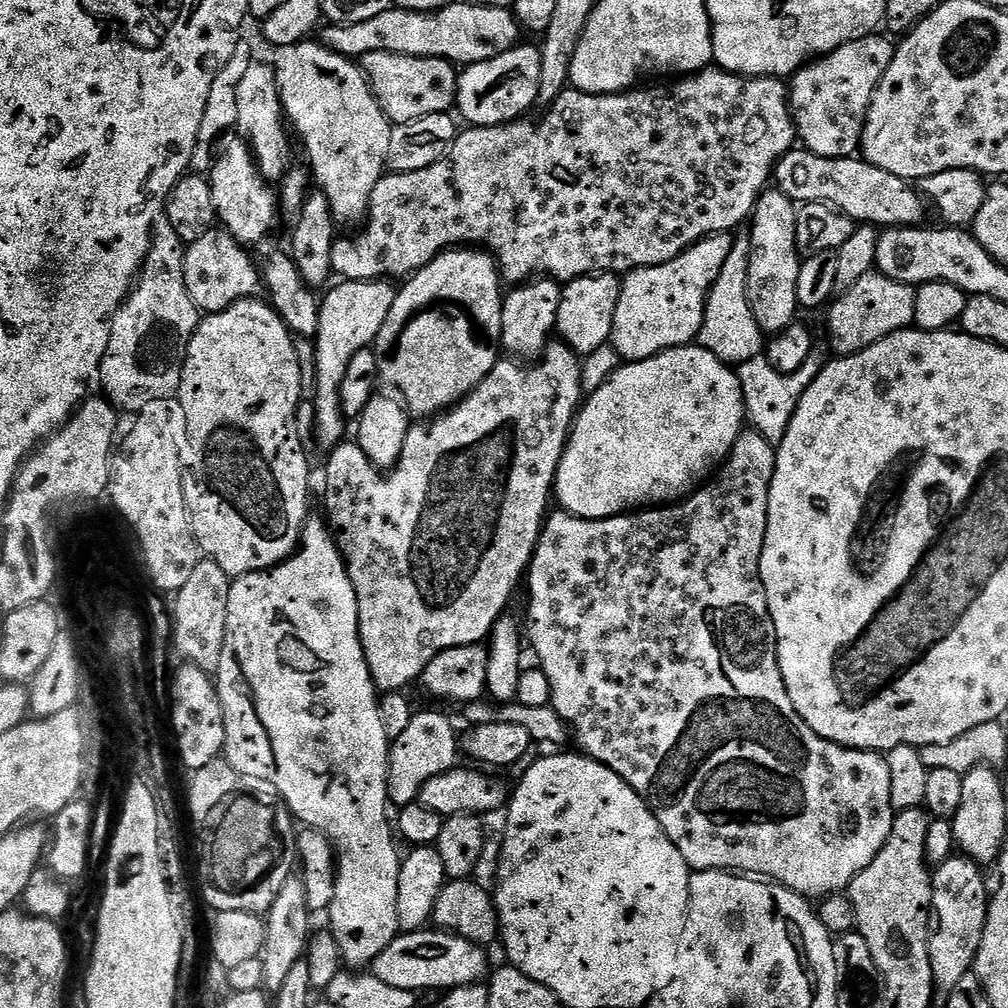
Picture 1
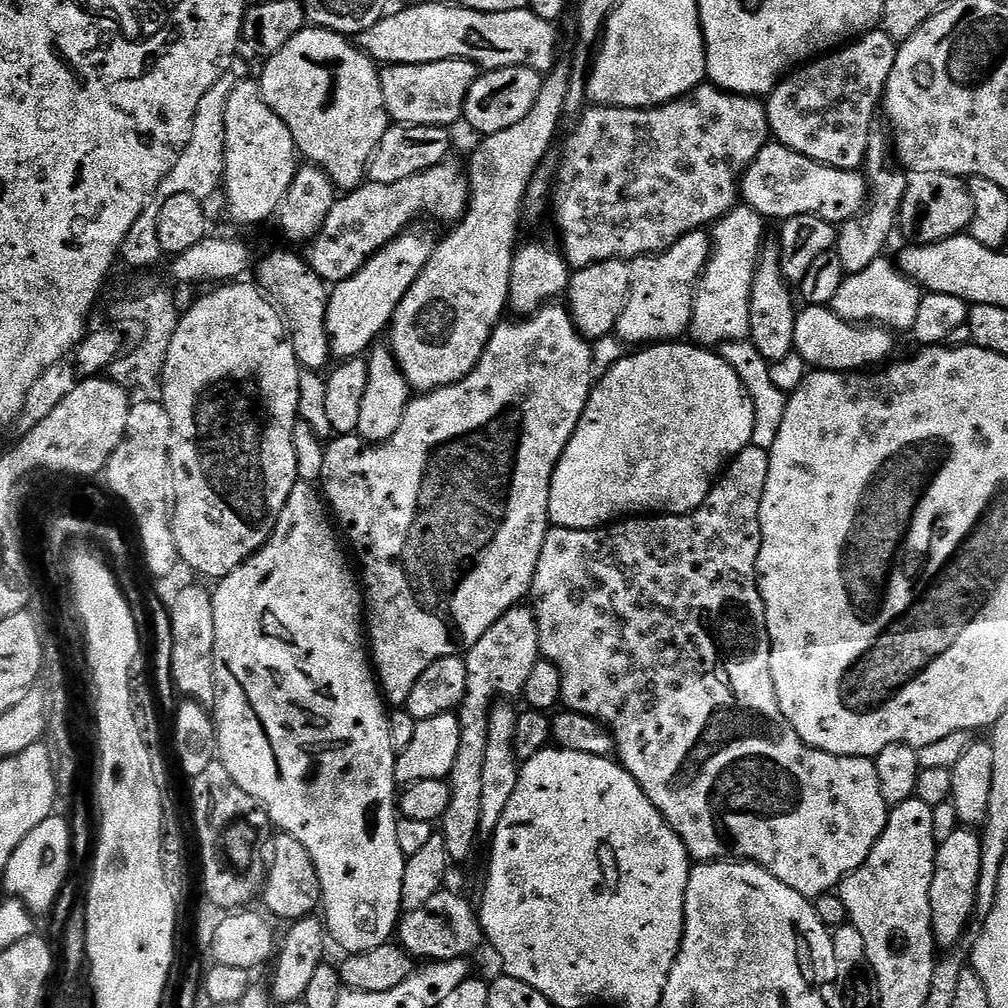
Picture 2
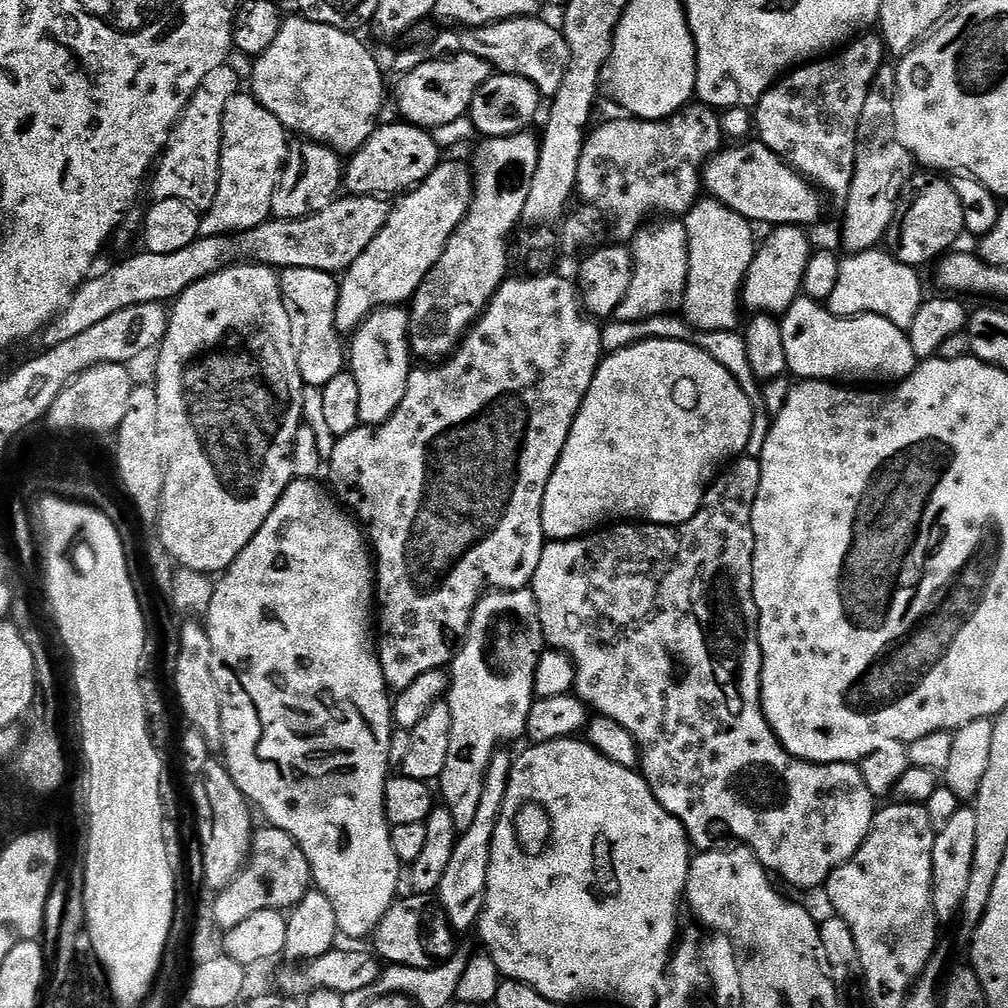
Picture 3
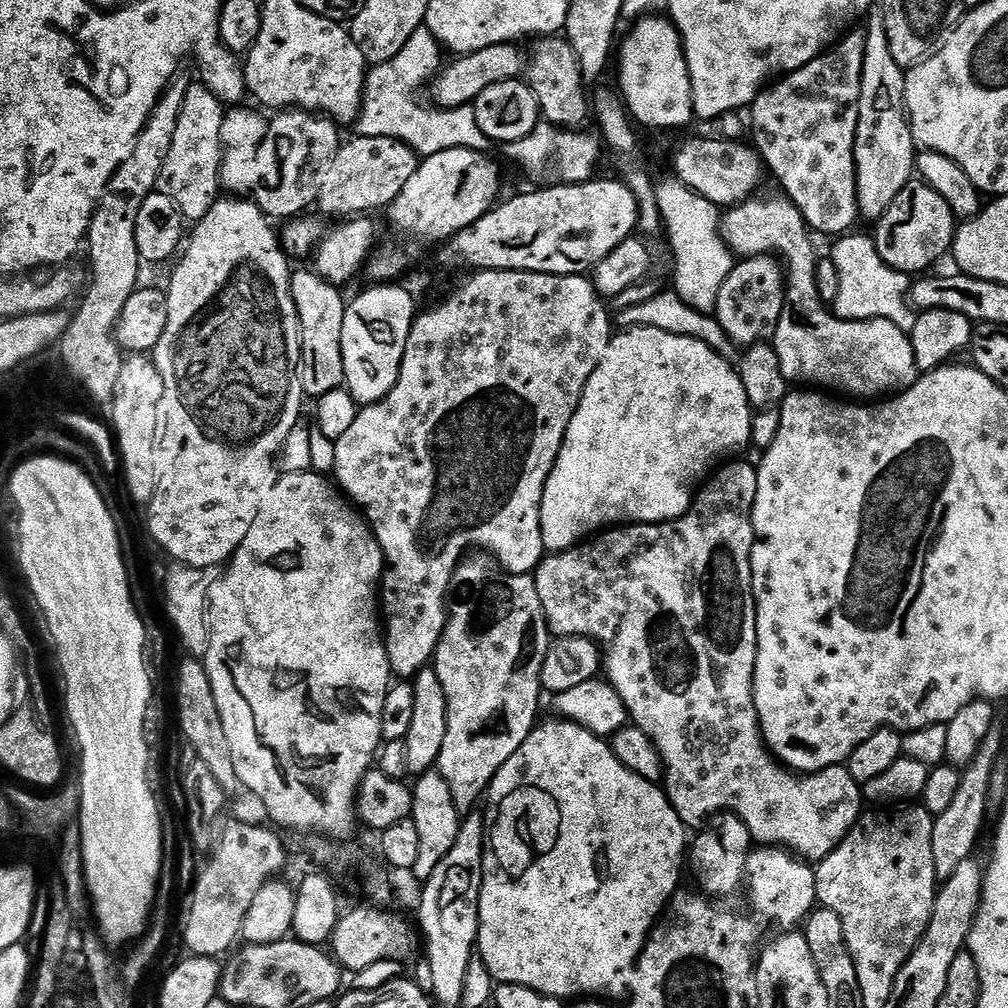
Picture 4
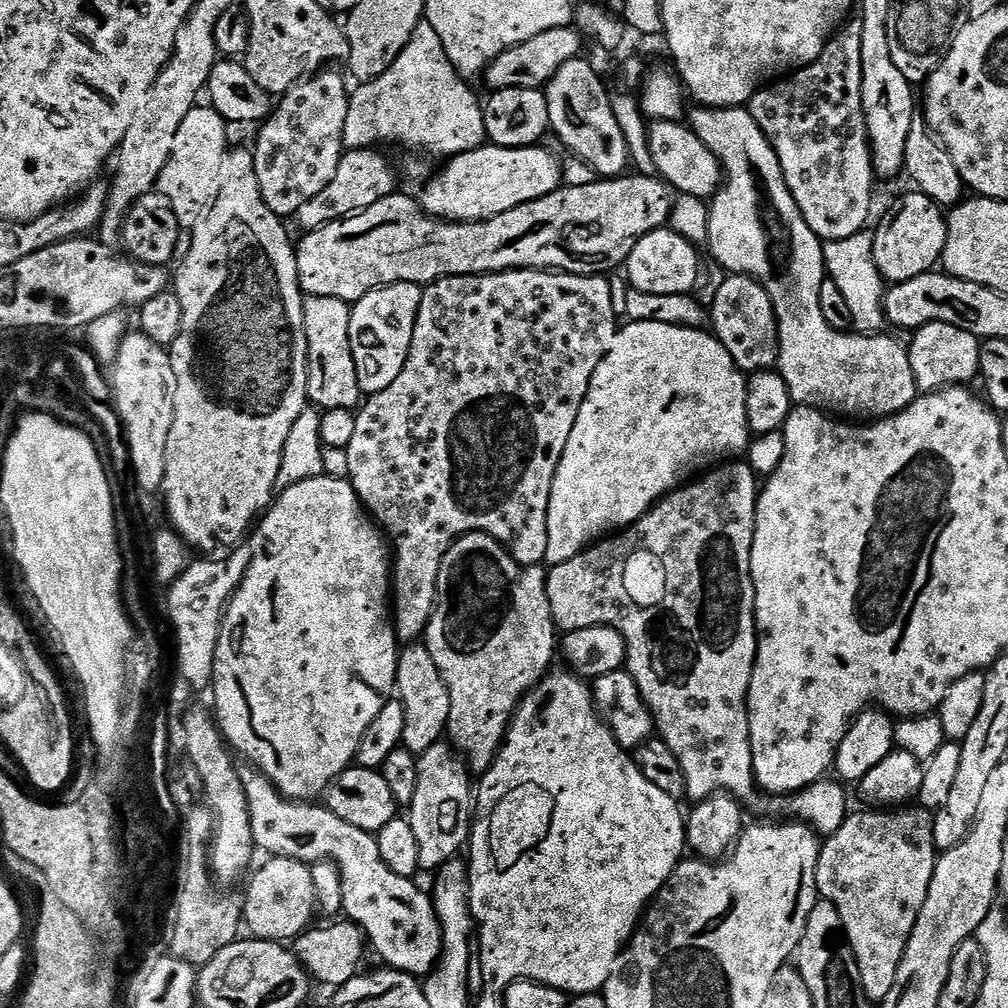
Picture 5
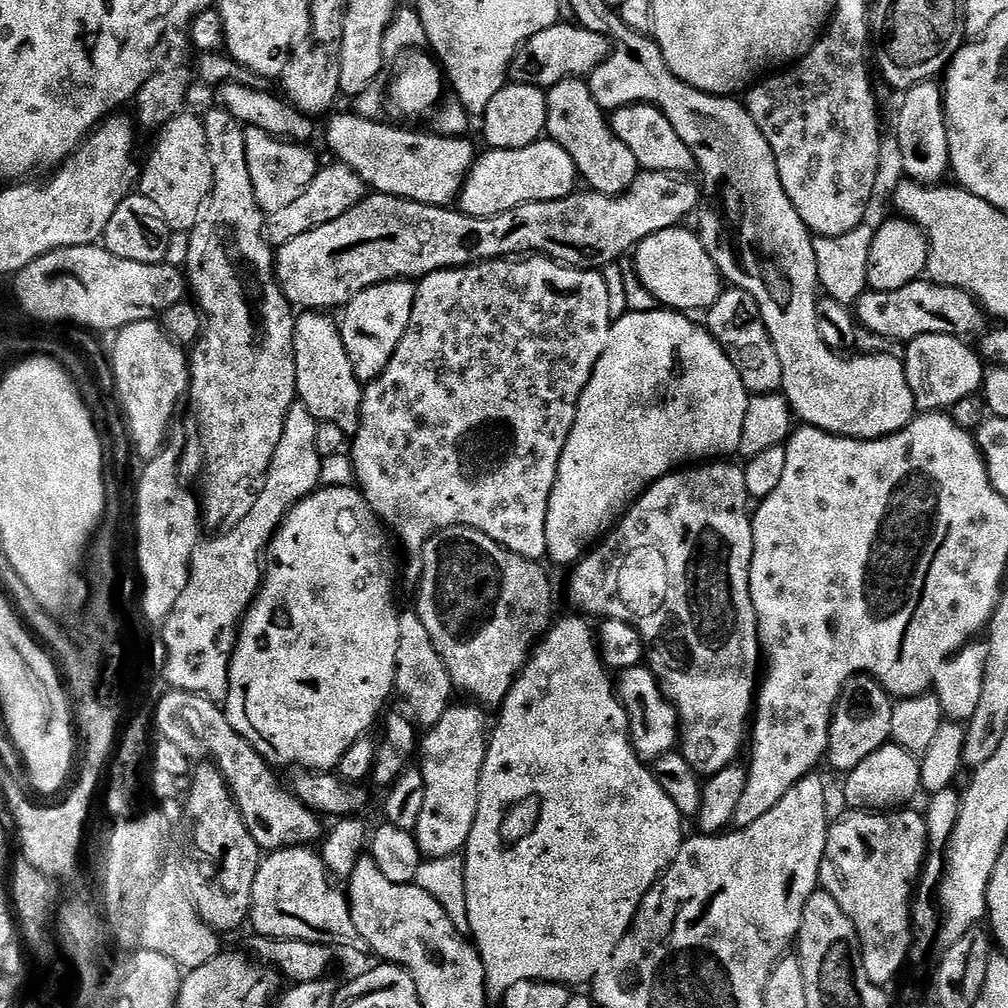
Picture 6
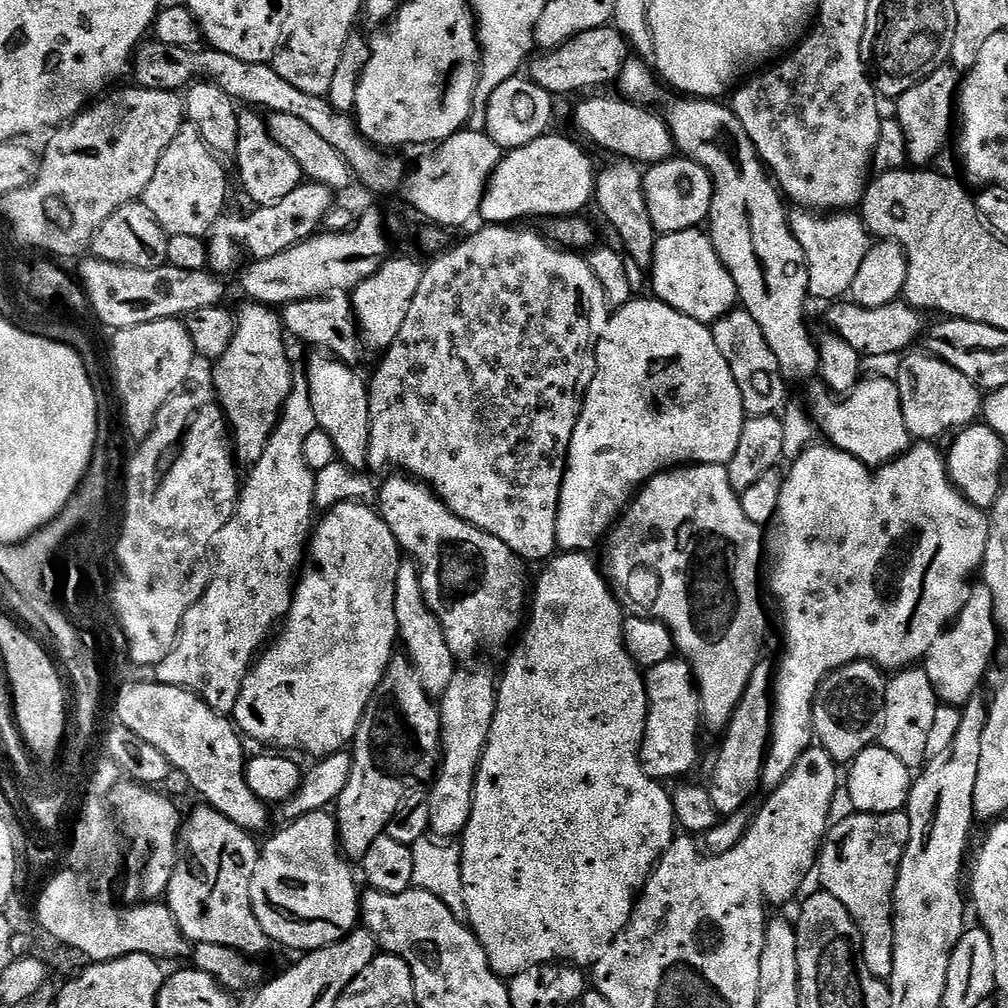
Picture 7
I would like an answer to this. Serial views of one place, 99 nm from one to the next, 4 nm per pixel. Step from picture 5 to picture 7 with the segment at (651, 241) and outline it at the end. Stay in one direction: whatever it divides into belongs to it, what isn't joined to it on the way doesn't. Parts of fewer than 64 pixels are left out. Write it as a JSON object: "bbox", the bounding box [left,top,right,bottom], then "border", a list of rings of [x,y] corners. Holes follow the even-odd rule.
{"bbox":[650,228,738,324],"border":[[[700,228],[657,235],[650,269],[650,288],[651,284],[656,291],[653,292],[655,299],[694,318],[699,324],[715,324],[718,318],[731,312],[738,304],[734,278],[730,278],[730,270],[726,270],[722,258],[718,258],[712,237]]]}

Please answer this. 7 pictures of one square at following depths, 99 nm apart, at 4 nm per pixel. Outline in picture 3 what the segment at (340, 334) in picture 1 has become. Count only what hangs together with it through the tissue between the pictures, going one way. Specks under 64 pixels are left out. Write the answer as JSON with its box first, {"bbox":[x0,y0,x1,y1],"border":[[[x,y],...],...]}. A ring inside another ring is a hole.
{"bbox":[336,159,474,334],"border":[[[445,159],[427,178],[416,185],[415,188],[403,193],[399,197],[400,205],[393,207],[388,214],[386,226],[362,250],[362,254],[343,273],[340,280],[340,293],[338,294],[338,310],[336,311],[336,325],[341,334],[351,334],[371,312],[380,308],[404,306],[415,296],[418,286],[430,274],[430,270],[442,258],[442,250],[446,250],[446,242],[458,230],[458,226],[466,218],[472,205],[472,184],[474,177],[472,169],[467,163],[459,164],[456,160]]]}

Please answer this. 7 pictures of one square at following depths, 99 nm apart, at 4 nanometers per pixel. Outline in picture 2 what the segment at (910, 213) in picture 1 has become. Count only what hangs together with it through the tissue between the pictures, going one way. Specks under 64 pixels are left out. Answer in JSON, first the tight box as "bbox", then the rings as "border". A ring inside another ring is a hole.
{"bbox":[740,142,870,226],"border":[[[769,142],[758,154],[758,158],[754,158],[754,162],[750,162],[750,166],[745,170],[744,177],[740,180],[740,196],[745,205],[752,207],[768,222],[783,222],[798,214],[810,214],[839,226],[864,211],[870,200],[870,184],[863,171],[851,172],[819,164],[806,158],[806,154],[790,150],[785,144]]]}

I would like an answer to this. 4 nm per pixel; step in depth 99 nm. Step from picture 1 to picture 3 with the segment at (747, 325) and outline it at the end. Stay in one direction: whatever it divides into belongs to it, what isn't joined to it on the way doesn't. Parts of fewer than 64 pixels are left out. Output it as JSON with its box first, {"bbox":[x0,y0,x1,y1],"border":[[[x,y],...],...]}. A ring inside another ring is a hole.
{"bbox":[681,198,758,331],"border":[[[702,198],[684,216],[687,230],[687,282],[681,304],[685,323],[695,331],[737,331],[742,301],[740,291],[758,247],[755,227],[736,211],[711,198]]]}

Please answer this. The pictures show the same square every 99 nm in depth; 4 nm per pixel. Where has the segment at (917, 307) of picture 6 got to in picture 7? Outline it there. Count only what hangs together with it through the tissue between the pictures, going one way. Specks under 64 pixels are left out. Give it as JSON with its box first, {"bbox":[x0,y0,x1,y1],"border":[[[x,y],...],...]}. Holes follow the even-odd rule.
{"bbox":[828,302,925,357],"border":[[[836,302],[829,308],[832,308],[828,312],[828,320],[832,323],[829,324],[831,331],[846,338],[846,342],[850,342],[850,346],[865,357],[892,356],[900,351],[903,353],[915,345],[912,344],[915,340],[917,343],[921,339],[922,329],[925,327],[924,320],[920,317],[923,316],[921,309],[913,308],[907,302],[897,302],[877,308],[863,308],[851,302]]]}

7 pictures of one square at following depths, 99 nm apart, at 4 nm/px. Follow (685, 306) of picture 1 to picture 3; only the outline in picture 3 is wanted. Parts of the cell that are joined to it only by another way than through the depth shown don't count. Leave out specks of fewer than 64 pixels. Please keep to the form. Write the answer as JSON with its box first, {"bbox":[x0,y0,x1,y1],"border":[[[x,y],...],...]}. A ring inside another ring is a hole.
{"bbox":[615,219,687,322],"border":[[[653,219],[632,237],[630,251],[630,290],[626,290],[622,302],[618,302],[615,319],[638,322],[651,316],[675,313],[683,302],[687,282],[687,230],[683,219]]]}

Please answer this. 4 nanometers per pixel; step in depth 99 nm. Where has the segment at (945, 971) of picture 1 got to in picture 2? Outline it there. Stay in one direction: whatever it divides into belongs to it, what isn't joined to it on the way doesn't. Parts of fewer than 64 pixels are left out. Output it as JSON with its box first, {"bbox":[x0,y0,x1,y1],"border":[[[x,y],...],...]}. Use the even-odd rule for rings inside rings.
{"bbox":[930,826,982,950],"border":[[[961,826],[956,829],[950,838],[939,841],[934,862],[934,878],[930,882],[930,914],[932,915],[932,933],[937,945],[947,950],[957,947],[968,928],[968,923],[974,920],[976,910],[976,895],[978,894],[978,878],[980,877],[980,859],[982,846],[979,835],[971,827]]]}

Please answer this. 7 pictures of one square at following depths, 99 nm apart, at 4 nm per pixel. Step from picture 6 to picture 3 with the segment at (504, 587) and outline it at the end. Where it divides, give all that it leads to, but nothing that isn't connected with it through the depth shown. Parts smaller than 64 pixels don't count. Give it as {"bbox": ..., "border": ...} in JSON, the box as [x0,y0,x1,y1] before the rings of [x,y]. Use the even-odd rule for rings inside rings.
{"bbox":[438,587,546,833],"border":[[[531,587],[518,590],[489,590],[476,601],[468,622],[468,634],[457,647],[450,665],[450,679],[446,703],[450,706],[450,750],[446,754],[446,766],[438,781],[438,796],[443,807],[450,810],[457,833],[470,830],[478,815],[478,802],[482,799],[482,786],[490,758],[501,746],[523,737],[528,731],[530,706],[535,690],[535,670],[539,658],[546,649],[544,631],[540,621],[538,602]]]}

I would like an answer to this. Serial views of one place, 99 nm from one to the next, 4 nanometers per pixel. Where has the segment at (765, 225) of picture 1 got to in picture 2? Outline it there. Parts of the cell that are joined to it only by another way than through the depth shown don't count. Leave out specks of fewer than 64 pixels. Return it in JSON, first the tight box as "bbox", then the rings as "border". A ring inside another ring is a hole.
{"bbox":[747,246,798,364],"border":[[[768,246],[760,253],[756,272],[753,274],[749,310],[750,328],[747,339],[752,341],[752,345],[756,347],[758,354],[762,354],[762,358],[769,364],[782,362],[782,358],[789,356],[796,346],[794,322],[796,321],[798,304],[794,299],[793,289],[782,274],[779,247],[772,246],[772,248],[769,248]],[[792,296],[794,301],[792,301]]]}

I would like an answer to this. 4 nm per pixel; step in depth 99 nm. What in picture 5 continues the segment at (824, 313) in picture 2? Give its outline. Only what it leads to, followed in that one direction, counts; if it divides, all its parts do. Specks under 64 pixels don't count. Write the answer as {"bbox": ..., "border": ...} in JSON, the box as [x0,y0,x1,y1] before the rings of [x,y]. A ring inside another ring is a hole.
{"bbox":[687,106,918,422],"border":[[[703,106],[693,107],[687,115],[687,123],[692,129],[694,135],[707,146],[714,154],[714,158],[718,158],[722,169],[722,187],[715,196],[711,197],[708,204],[709,214],[709,230],[706,248],[712,251],[712,256],[717,260],[719,267],[728,274],[743,274],[757,280],[759,284],[766,290],[766,294],[772,300],[772,305],[776,311],[776,329],[778,330],[778,342],[780,343],[780,358],[778,361],[778,371],[780,377],[786,382],[786,386],[790,390],[793,401],[797,405],[805,408],[818,408],[822,412],[835,414],[840,418],[855,418],[860,422],[871,422],[873,420],[882,420],[885,416],[893,416],[902,410],[909,408],[916,401],[918,389],[914,382],[914,370],[910,367],[910,358],[908,357],[908,349],[902,343],[899,344],[894,337],[889,334],[861,334],[855,330],[839,332],[830,326],[830,322],[826,322],[826,318],[822,318],[822,306],[818,302],[818,291],[810,290],[808,292],[808,280],[819,282],[825,279],[824,271],[824,244],[819,236],[814,234],[814,230],[810,230],[810,226],[806,226],[806,222],[802,218],[802,214],[798,210],[798,206],[794,202],[794,198],[790,194],[790,190],[786,186],[786,178],[782,174],[782,166],[778,162],[778,154],[770,146],[770,142],[762,134],[762,130],[754,121],[750,111],[745,107],[739,108],[705,108]]]}

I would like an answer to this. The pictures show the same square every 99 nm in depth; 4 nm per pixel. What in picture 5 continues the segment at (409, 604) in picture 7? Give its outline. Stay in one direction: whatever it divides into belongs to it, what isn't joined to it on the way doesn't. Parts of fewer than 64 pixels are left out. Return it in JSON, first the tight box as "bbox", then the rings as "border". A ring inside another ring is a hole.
{"bbox":[394,642,450,754],"border":[[[412,642],[405,648],[408,649],[400,652],[400,661],[396,664],[394,692],[404,703],[406,712],[403,747],[413,754],[419,754],[445,739],[450,718],[450,690],[446,690],[446,682],[442,682],[442,674],[438,674],[438,666],[434,666],[434,658],[430,658],[428,647]]]}

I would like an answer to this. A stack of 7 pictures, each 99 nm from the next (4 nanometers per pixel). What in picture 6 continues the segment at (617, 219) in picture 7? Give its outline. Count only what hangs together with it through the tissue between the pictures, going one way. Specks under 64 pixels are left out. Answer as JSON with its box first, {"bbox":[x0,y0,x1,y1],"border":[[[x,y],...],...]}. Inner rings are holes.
{"bbox":[546,78,638,196],"border":[[[584,78],[563,80],[547,89],[548,109],[546,110],[547,139],[553,140],[576,164],[579,179],[589,189],[603,196],[623,196],[637,178],[638,165],[634,154],[612,132],[606,112],[588,89]]]}

